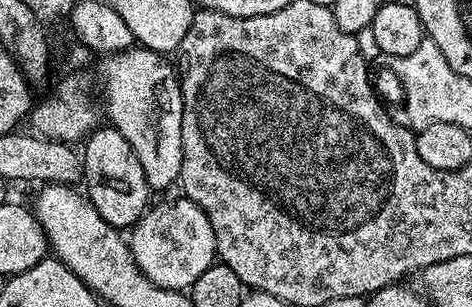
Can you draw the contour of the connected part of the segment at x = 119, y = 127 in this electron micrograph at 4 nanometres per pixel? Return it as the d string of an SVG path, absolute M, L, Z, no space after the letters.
M135 46L132 48L125 48L123 52L111 52L105 57L106 60L102 64L102 96L104 101L104 116L106 116L109 123L120 134L124 134L124 138L128 138L128 146L132 146L132 150L140 158L140 164L144 167L145 177L148 178L148 184L153 191L158 192L164 188L174 185L181 179L182 166L183 166L183 96L182 86L180 83L179 73L169 64L167 57L161 52L154 52L151 48L143 48L141 46Z

